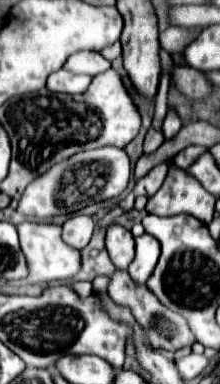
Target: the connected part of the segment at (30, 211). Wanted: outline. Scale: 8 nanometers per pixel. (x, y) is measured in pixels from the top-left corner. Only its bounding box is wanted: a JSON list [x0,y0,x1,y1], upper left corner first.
[17,146,129,220]

